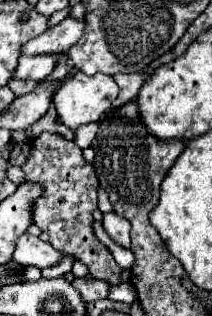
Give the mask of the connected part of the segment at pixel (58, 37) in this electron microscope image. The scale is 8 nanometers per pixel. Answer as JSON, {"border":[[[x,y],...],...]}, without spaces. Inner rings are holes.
{"border":[[[67,16],[57,26],[47,28],[43,34],[29,40],[21,48],[21,54],[23,56],[47,56],[47,54],[51,56],[57,52],[65,52],[69,46],[73,46],[83,36],[83,28],[85,28],[83,20],[75,20]]]}

